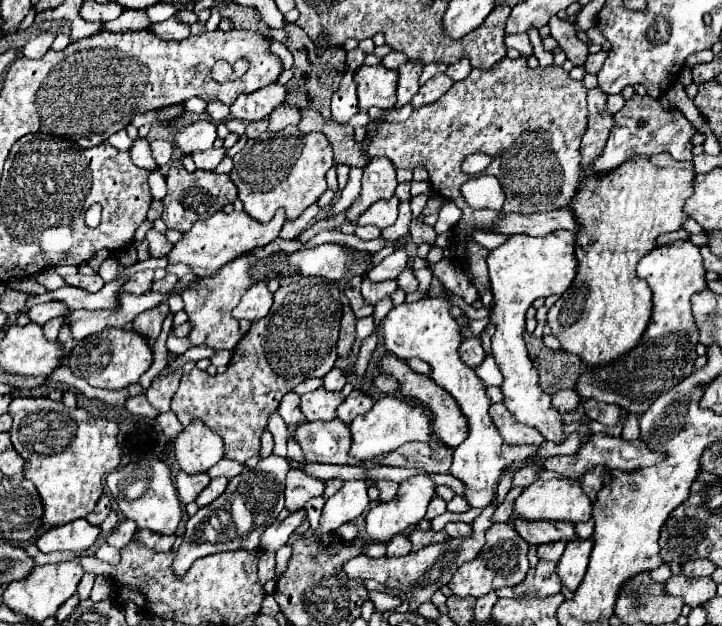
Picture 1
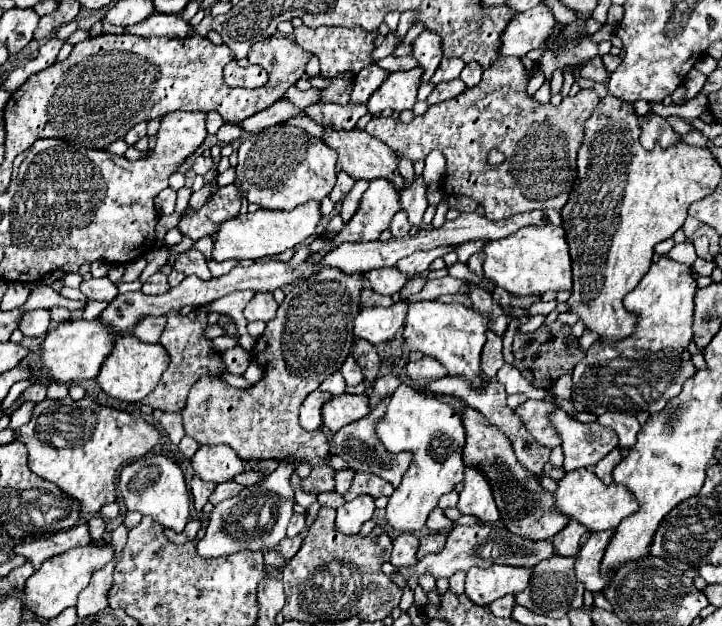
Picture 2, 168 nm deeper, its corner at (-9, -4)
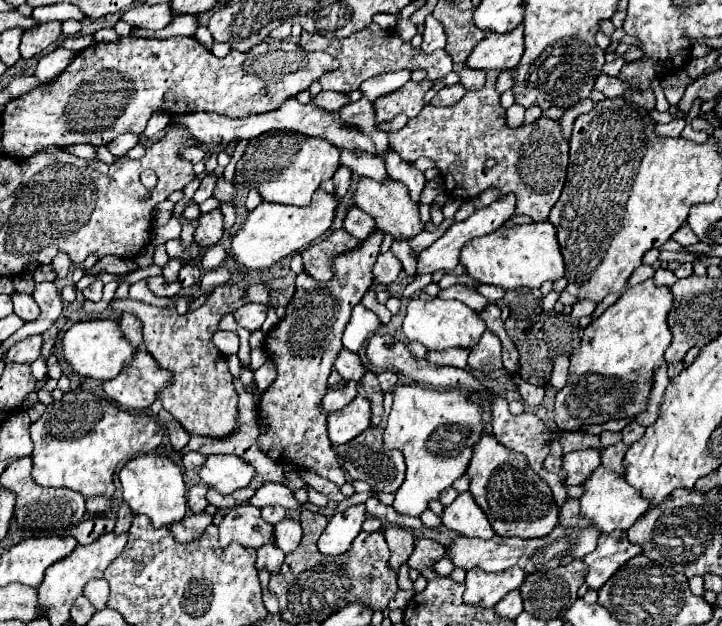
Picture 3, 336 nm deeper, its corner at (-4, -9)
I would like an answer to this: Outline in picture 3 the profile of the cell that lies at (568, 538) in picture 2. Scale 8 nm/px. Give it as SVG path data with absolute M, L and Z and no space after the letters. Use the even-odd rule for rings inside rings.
M568 499L568 503L560 511L560 525L564 525L564 527L584 527L584 525L588 525L588 519L580 517L578 509L580 509L580 503L576 499Z

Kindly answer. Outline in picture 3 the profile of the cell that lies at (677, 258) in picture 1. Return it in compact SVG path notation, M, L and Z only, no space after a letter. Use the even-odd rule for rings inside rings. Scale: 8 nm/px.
M648 279L624 289L622 297L582 331L580 347L570 353L568 377L574 377L574 381L568 381L554 399L554 423L560 431L636 417L646 409L654 367L664 361L664 349L672 343L672 333L666 325L670 307L670 289L656 287Z

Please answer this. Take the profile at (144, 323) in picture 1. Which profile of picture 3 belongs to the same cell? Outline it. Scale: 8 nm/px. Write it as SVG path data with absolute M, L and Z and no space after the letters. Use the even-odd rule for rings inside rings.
M122 313L122 317L120 317L120 327L122 327L126 339L128 339L134 347L138 347L138 345L142 343L142 321L136 319L136 315L132 315L132 313Z

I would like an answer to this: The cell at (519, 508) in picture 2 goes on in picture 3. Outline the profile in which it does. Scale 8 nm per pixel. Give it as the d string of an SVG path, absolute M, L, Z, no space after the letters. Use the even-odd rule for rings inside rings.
M484 435L484 439L480 439L480 443L476 445L466 475L472 477L470 493L488 517L496 535L536 539L548 535L558 525L560 509L556 507L546 481L532 471L524 455L506 449L492 435Z

